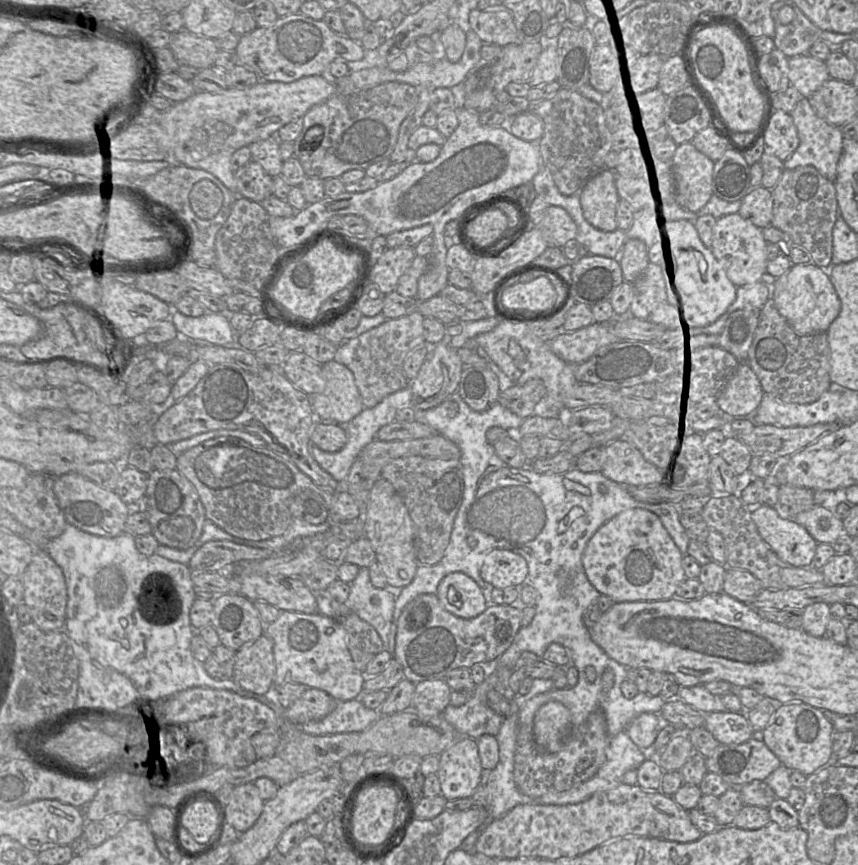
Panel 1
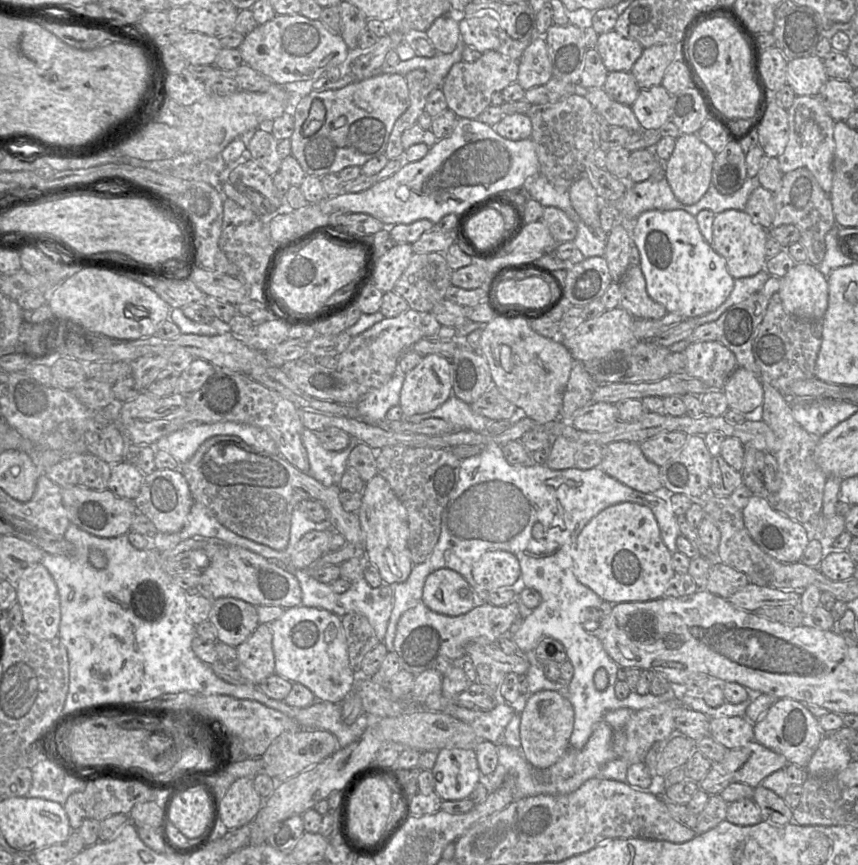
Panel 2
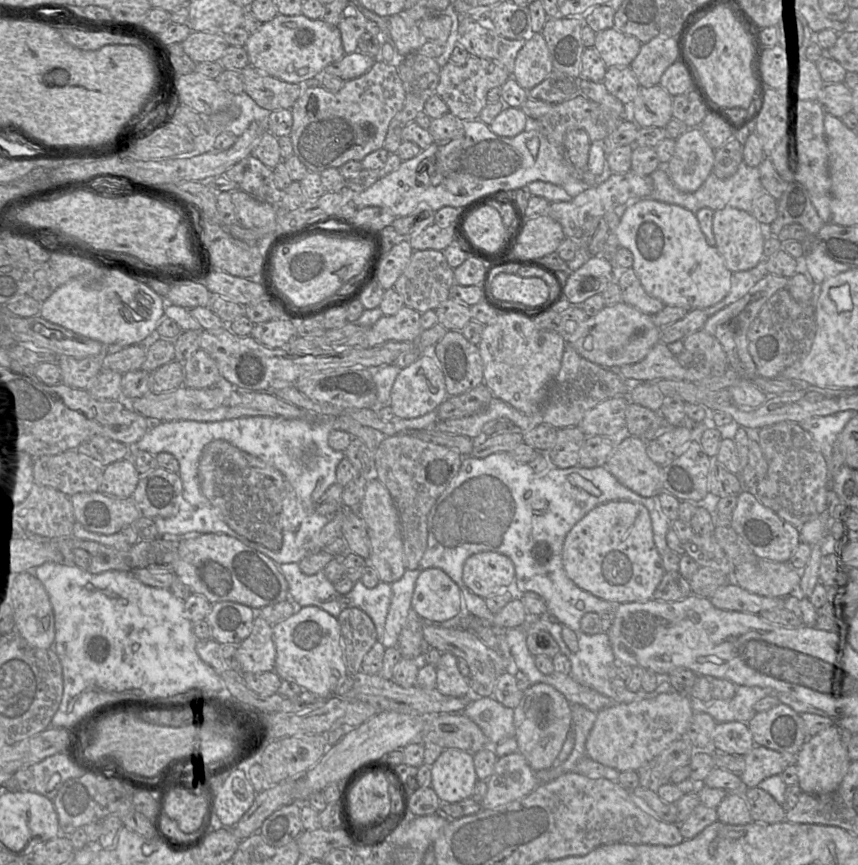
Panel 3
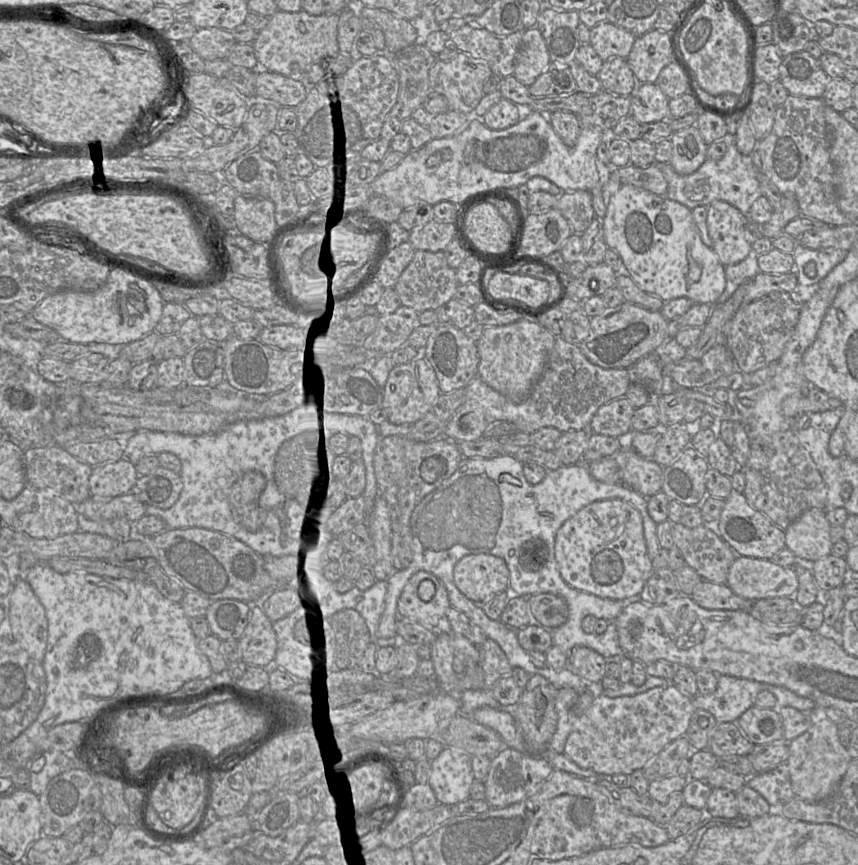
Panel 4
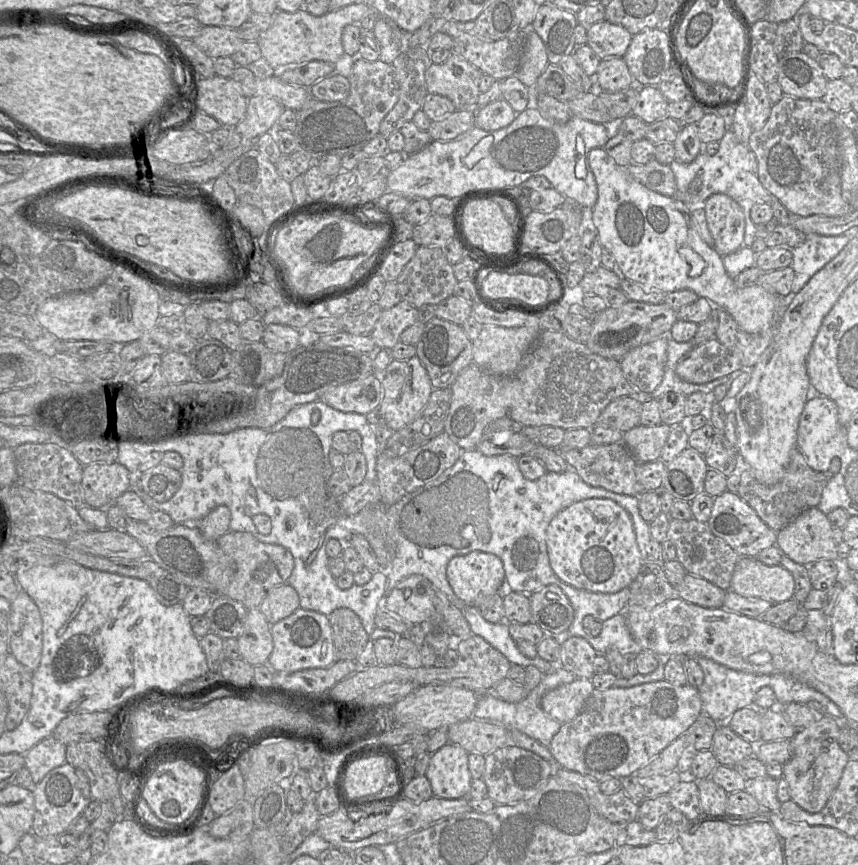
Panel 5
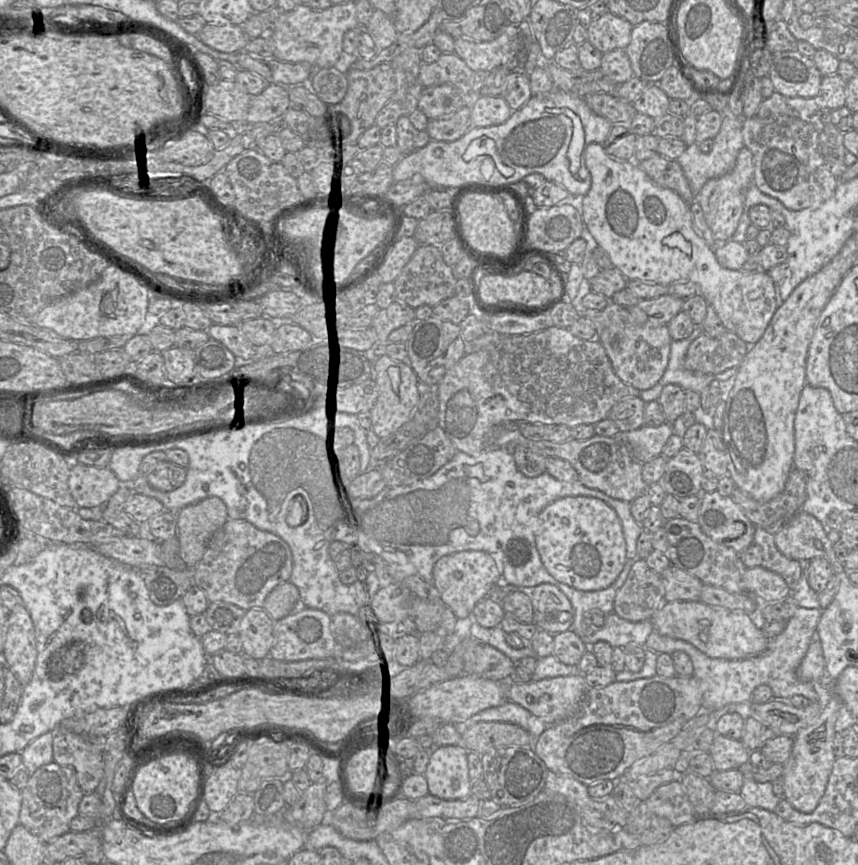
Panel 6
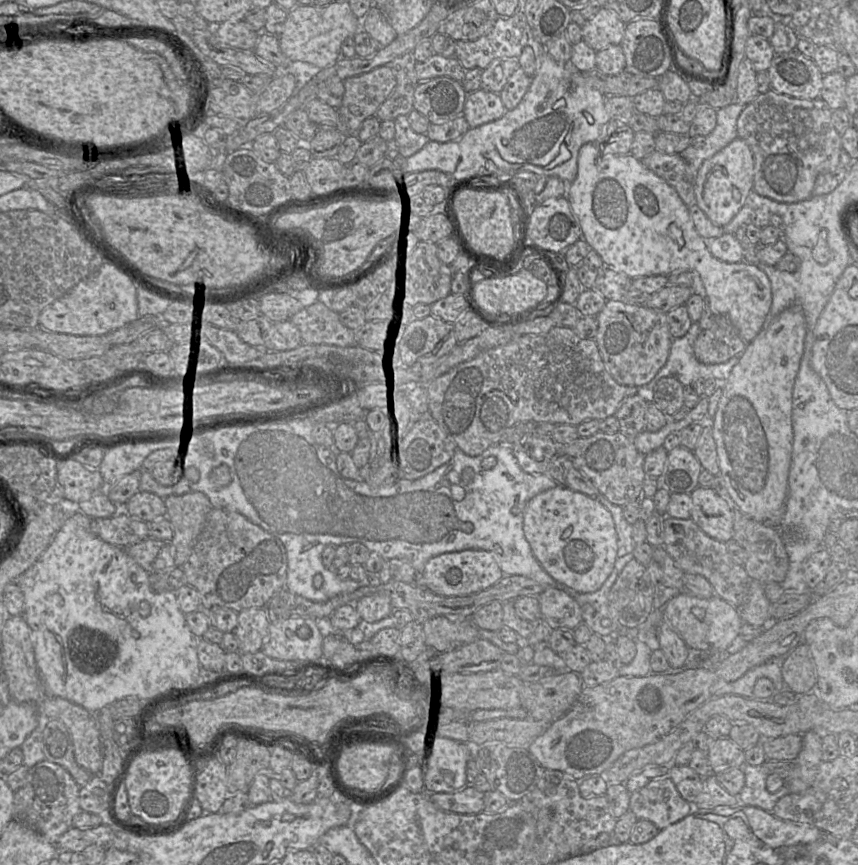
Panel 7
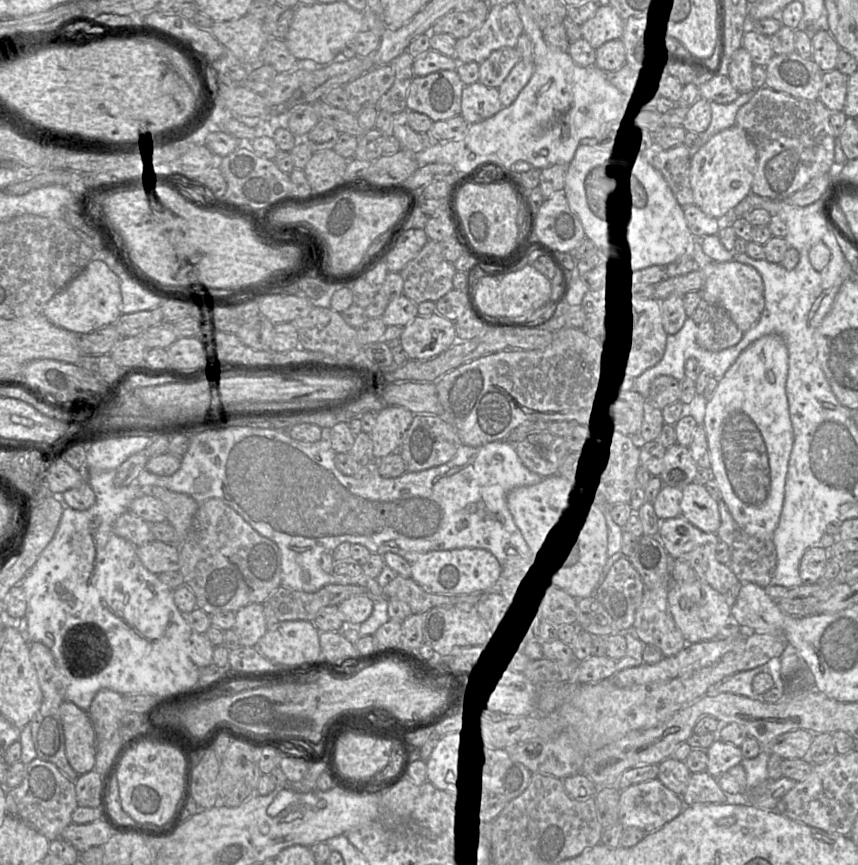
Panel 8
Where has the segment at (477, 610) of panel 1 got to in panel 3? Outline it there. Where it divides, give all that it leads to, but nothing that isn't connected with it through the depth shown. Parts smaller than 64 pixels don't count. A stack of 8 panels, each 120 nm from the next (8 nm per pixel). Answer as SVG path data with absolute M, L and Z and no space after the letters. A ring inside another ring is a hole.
M428 568L417 578L411 608L424 622L441 624L464 612L458 585L441 569Z

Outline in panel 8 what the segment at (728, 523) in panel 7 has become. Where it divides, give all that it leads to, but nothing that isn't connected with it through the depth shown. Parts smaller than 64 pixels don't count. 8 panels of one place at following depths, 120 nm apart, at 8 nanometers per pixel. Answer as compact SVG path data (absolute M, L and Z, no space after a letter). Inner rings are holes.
M692 482L681 490L680 516L704 532L716 533L721 524L718 503L705 486Z

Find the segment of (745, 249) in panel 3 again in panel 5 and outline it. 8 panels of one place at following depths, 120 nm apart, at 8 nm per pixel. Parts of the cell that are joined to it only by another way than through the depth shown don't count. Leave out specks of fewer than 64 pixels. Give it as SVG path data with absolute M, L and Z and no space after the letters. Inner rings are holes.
M713 194L704 203L706 222L714 239L714 248L721 255L726 256L744 245L745 216L740 205L726 194Z

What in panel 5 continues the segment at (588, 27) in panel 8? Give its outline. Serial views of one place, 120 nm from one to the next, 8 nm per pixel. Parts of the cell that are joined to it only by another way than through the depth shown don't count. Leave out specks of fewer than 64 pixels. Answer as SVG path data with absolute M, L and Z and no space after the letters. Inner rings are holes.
M605 19L587 29L587 44L601 60L622 58L631 40L628 30Z

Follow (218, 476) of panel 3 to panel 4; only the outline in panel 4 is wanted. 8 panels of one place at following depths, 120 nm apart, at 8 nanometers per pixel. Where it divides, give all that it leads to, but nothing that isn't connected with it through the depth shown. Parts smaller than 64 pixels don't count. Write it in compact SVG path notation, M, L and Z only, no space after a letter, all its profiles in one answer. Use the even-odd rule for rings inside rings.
M248 471L231 485L228 504L234 520L244 529L256 532L262 528L260 518L260 495L266 479L258 471Z

